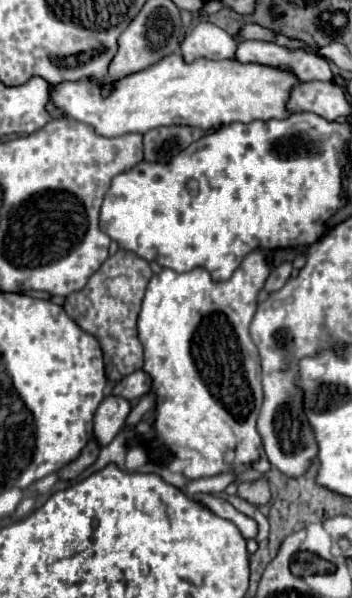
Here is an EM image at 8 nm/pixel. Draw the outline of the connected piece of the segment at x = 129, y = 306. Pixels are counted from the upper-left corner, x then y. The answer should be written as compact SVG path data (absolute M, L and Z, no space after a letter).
M119 249L101 265L97 273L91 275L91 279L81 291L71 293L65 301L67 315L83 331L91 333L101 343L105 355L105 375L113 383L143 367L143 347L137 339L135 323L151 277L153 271L145 259L139 259L137 255Z

